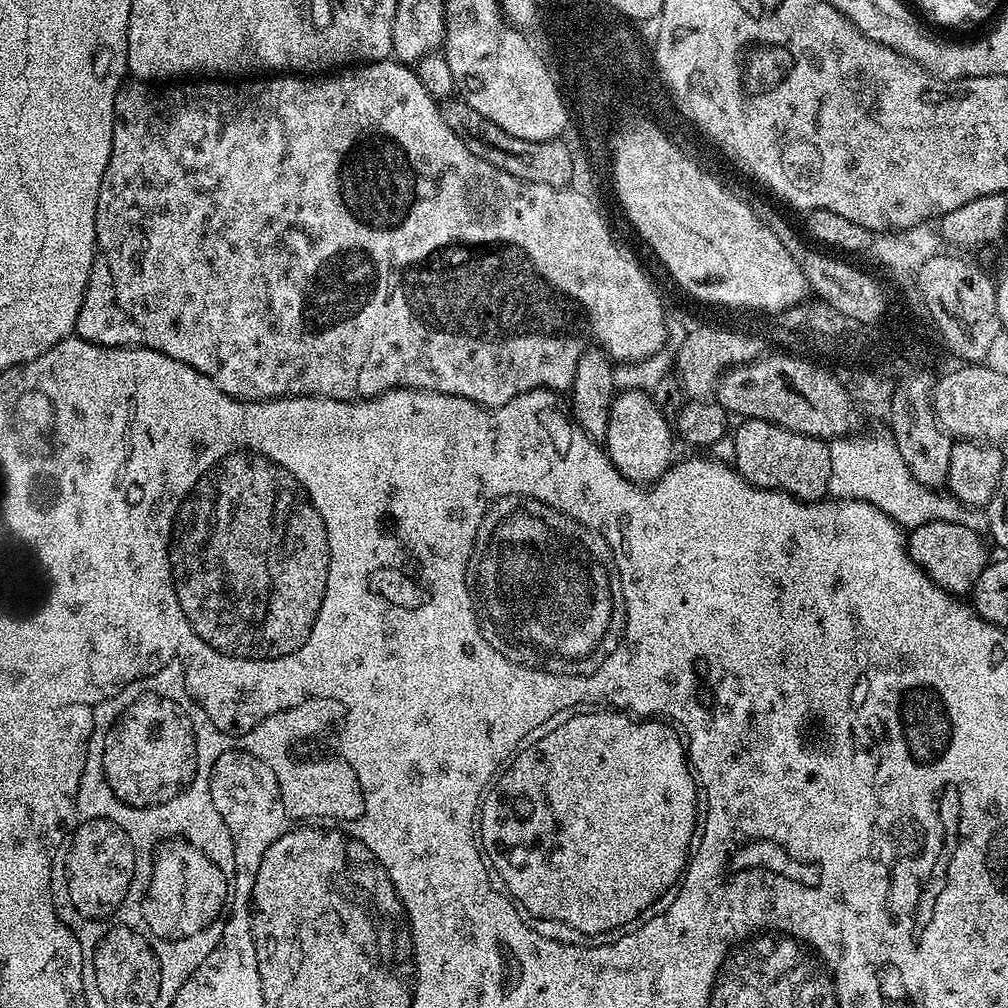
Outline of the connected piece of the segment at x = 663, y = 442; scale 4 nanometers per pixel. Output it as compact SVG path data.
M621 391L613 399L610 426L606 430L606 451L614 467L631 484L647 486L656 483L656 479L673 463L672 440L674 428L669 417L664 415L647 391Z

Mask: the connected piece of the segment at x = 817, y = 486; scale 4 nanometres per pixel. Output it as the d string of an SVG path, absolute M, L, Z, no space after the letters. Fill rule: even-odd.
M741 419L732 432L734 467L759 488L779 488L802 501L823 500L830 482L830 450L825 441L786 430L774 422Z

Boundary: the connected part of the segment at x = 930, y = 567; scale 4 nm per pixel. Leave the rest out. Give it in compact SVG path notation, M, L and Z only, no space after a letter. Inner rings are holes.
M928 522L909 531L906 538L908 556L940 588L955 596L971 593L974 582L988 563L985 540L981 533L967 530L966 526L952 522Z

